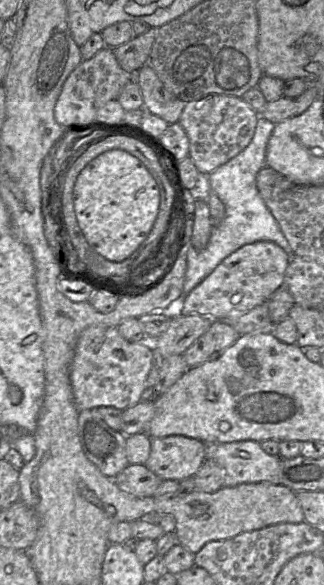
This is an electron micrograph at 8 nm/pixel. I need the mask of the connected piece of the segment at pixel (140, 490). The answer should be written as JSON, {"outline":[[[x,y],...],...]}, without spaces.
{"outline":[[[144,464],[128,465],[114,479],[116,485],[136,497],[152,497],[163,480]]]}

